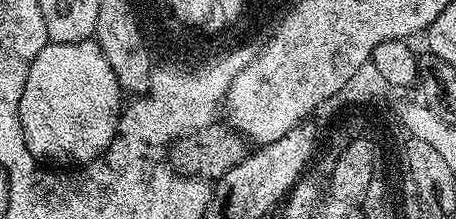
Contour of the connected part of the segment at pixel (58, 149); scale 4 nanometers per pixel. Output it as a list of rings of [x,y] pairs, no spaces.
[[[96,39],[84,40],[83,42],[67,42],[66,44],[45,44],[39,54],[35,54],[35,62],[31,62],[31,70],[27,74],[27,86],[23,90],[23,98],[19,98],[19,118],[21,119],[21,133],[29,141],[31,154],[42,162],[53,162],[49,160],[70,160],[70,165],[80,166],[95,160],[109,149],[109,144],[117,133],[117,123],[123,111],[123,93],[119,82],[115,78],[115,70],[111,70],[111,62],[103,54],[103,50]]]

